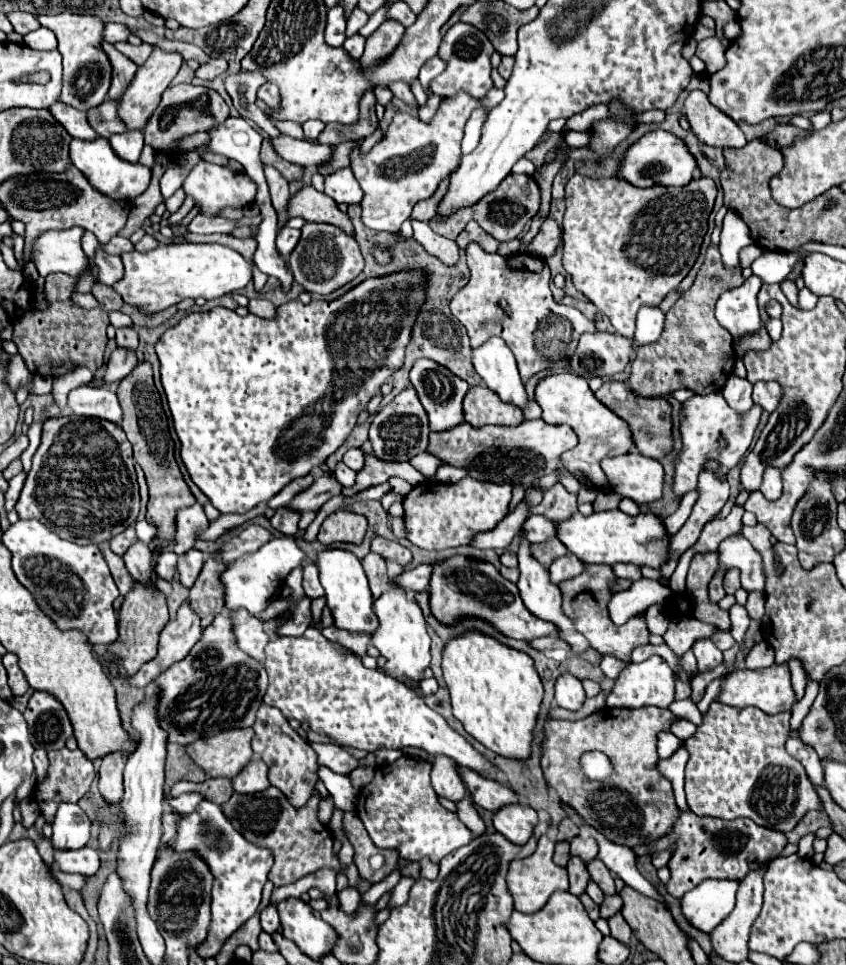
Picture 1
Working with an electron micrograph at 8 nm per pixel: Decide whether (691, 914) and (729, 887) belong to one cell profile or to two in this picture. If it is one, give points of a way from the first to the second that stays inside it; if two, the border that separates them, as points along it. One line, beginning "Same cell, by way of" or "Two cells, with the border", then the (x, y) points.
Same cell, by way of (708, 901)

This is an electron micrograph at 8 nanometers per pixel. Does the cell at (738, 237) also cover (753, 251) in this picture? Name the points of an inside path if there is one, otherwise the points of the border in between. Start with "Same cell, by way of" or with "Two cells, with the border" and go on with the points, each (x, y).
Two cells, with the border (741, 268), (739, 256), (741, 250), (743, 248), (746, 248), (748, 245), (755, 244)

